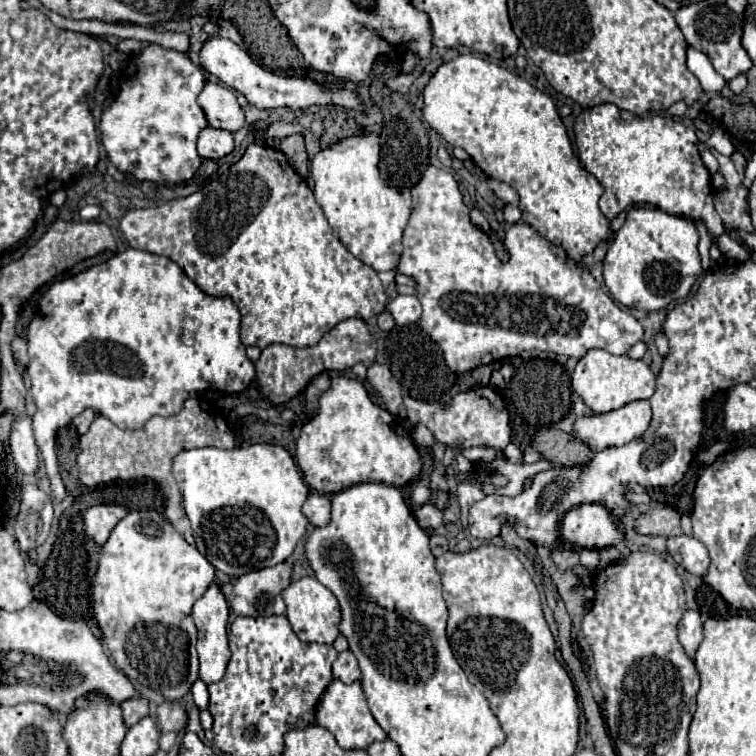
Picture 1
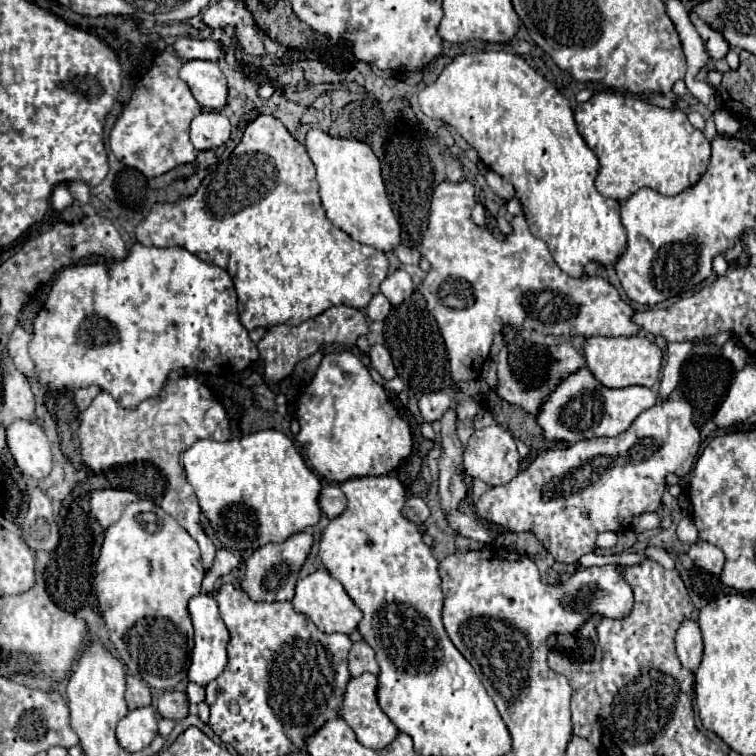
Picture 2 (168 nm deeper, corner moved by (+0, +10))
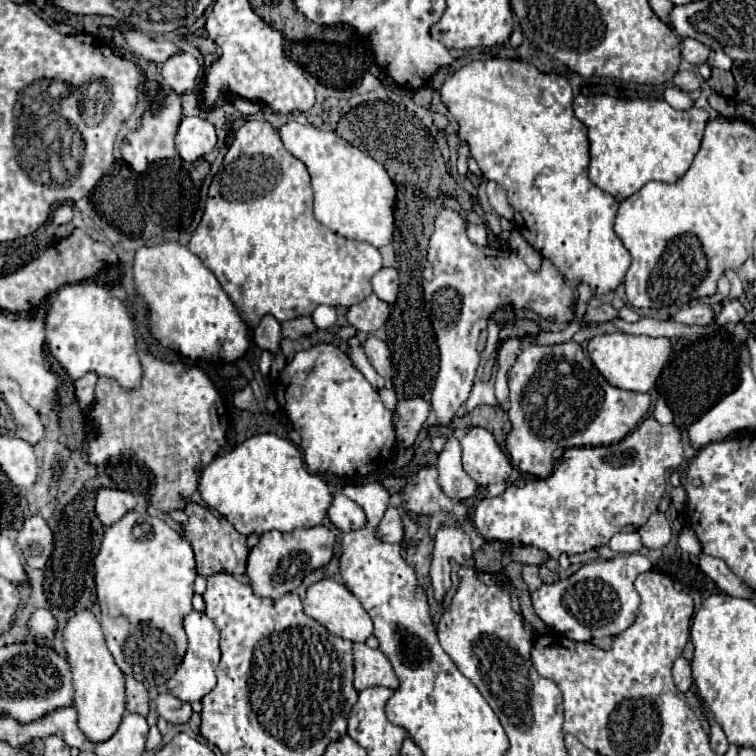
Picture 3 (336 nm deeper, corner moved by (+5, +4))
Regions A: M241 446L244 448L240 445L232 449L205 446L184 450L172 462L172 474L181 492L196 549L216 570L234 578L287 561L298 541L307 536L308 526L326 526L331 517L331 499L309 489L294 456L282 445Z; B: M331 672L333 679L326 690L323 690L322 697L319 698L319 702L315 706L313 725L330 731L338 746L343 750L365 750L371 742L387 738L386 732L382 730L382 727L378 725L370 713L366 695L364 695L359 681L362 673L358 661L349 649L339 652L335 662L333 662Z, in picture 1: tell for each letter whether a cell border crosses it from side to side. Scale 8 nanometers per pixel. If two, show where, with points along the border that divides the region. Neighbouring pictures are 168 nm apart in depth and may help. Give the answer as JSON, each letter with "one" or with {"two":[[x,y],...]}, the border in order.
{"A":{"two":[[310,490],[300,509],[309,524]]},"B":{"two":[[333,679],[337,678],[345,683],[358,681]]}}

